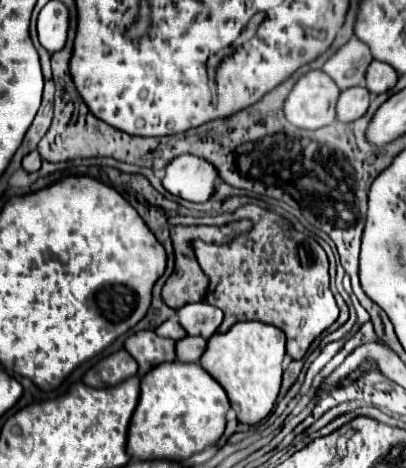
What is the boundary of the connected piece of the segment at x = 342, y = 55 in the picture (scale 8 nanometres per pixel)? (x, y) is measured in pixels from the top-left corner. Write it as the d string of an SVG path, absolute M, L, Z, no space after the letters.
M352 37L346 45L342 45L322 67L326 75L334 79L334 83L340 89L350 89L356 85L362 85L362 51L364 51L364 79L366 79L366 69L372 63L372 53L366 43L360 39Z

